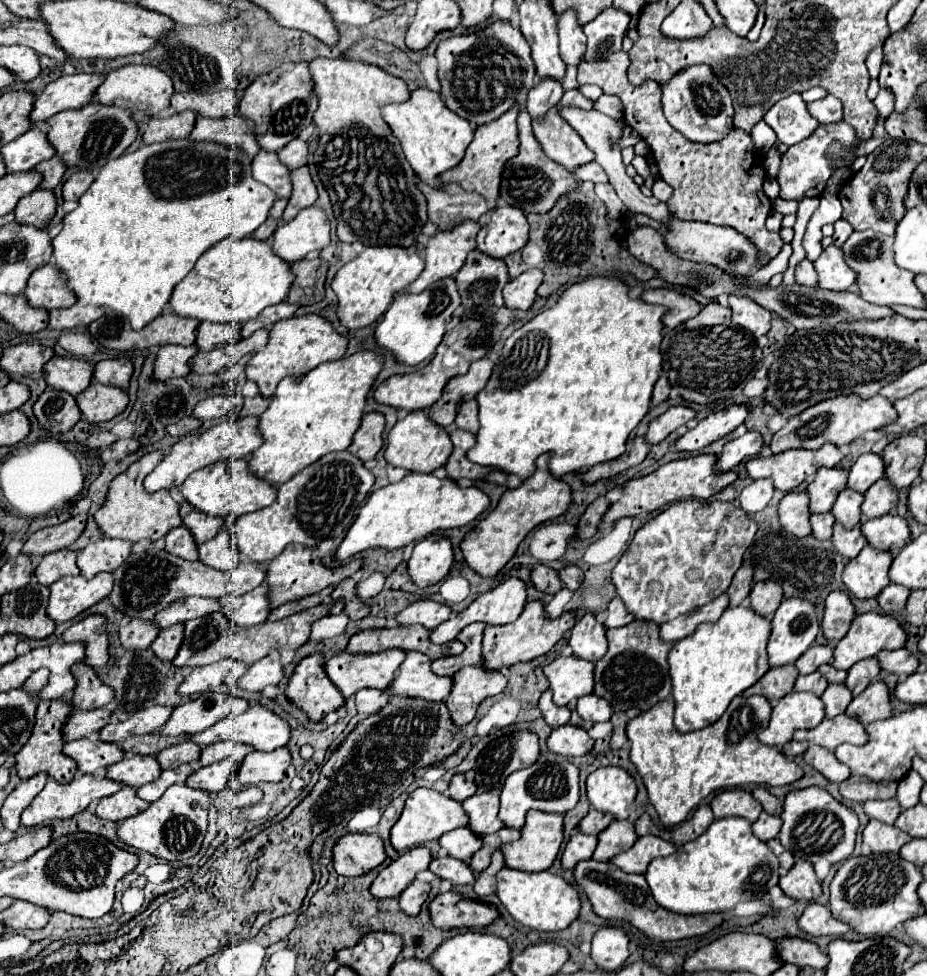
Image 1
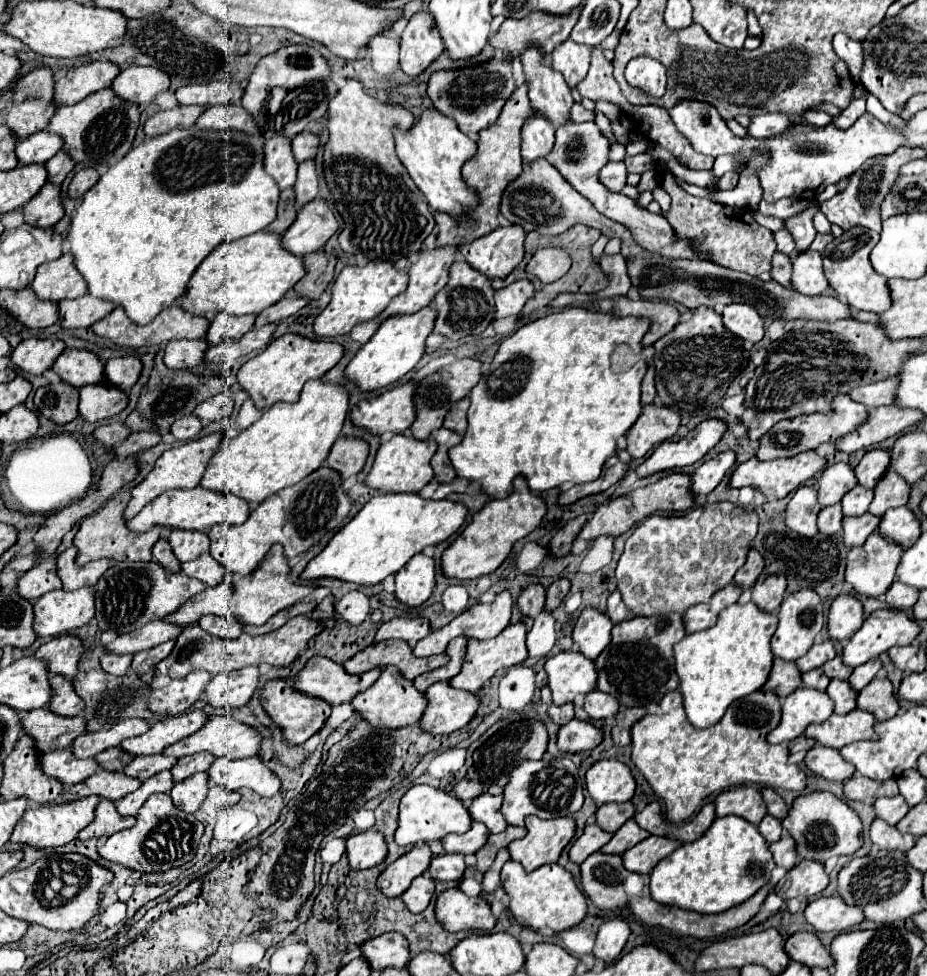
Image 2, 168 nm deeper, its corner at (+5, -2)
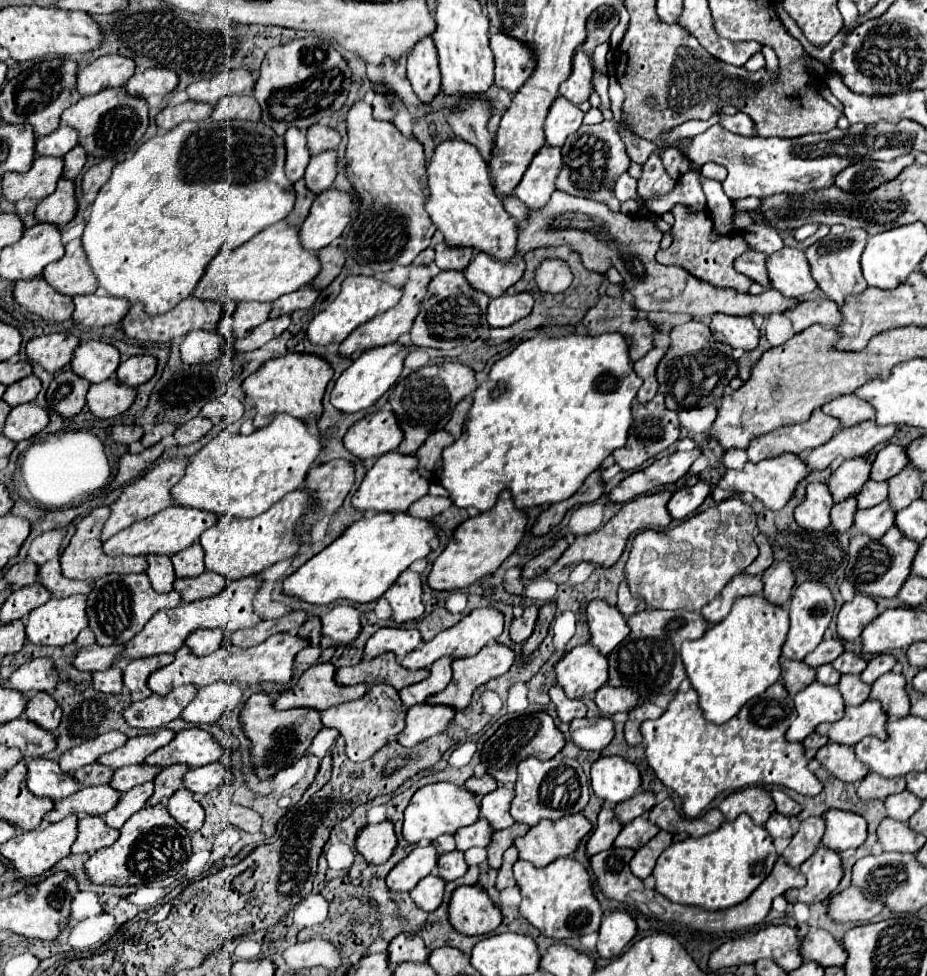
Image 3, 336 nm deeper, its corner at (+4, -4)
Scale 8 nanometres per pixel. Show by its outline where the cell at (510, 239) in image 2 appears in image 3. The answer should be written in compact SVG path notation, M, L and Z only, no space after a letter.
M480 252L464 270L464 276L474 290L480 290L490 298L498 298L506 294L506 290L522 278L525 267L524 258L519 254L508 262L508 260L494 260Z

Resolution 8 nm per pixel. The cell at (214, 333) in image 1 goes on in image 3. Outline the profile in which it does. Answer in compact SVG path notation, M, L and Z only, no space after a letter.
M238 304L236 312L232 316L224 316L220 322L218 332L226 340L240 340L248 336L256 326L268 320L270 304Z

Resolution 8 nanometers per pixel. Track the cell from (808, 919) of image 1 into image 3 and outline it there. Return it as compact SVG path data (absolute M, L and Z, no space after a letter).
M856 886L836 894L830 904L830 918L838 922L868 922L882 912L882 900L868 900Z

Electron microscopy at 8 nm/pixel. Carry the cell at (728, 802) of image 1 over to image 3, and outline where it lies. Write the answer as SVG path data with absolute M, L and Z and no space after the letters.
M754 786L754 788L738 790L738 792L730 794L728 798L724 798L720 804L720 810L724 812L728 822L736 820L740 814L746 812L756 824L762 826L762 824L766 824L770 814L776 810L776 804L768 790Z

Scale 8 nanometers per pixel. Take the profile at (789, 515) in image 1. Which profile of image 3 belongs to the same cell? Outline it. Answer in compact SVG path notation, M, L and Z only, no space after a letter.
M814 482L806 488L806 500L796 508L796 522L806 530L824 530L830 524L830 508L834 500L826 484Z

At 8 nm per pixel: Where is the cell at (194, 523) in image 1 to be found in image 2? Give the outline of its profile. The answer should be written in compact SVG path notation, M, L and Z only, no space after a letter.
M171 530L169 534L169 542L173 546L175 556L181 562L189 562L195 560L199 554L209 550L209 536L207 532L199 532L199 530Z

